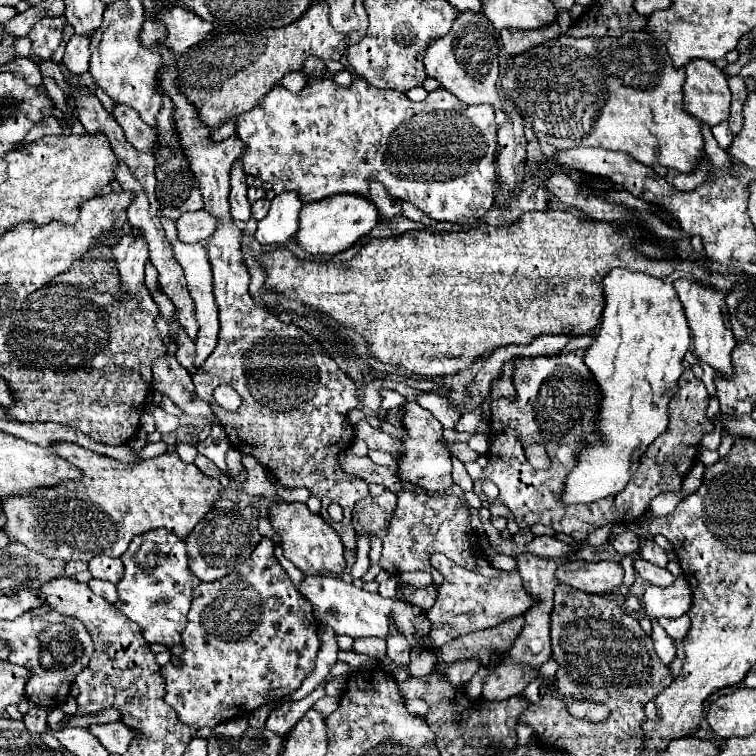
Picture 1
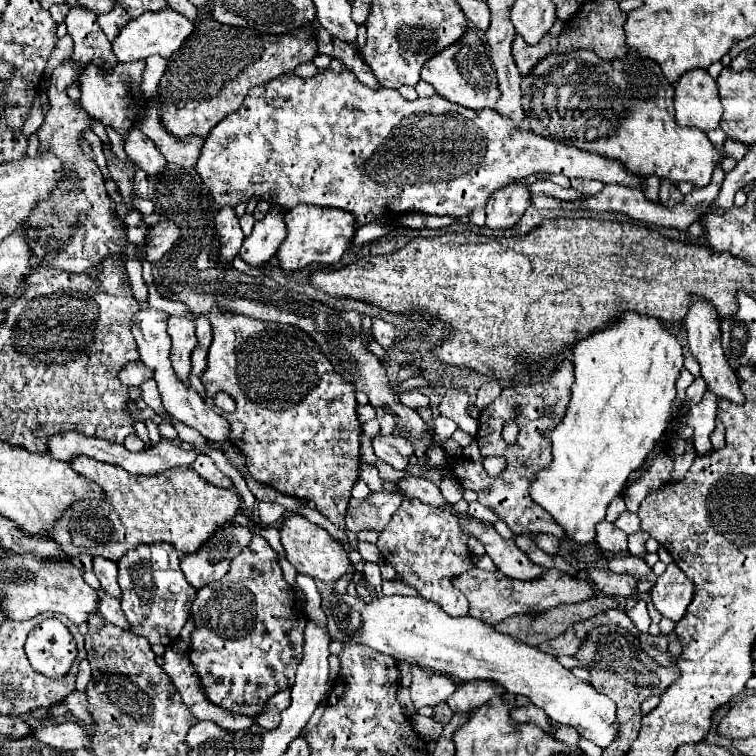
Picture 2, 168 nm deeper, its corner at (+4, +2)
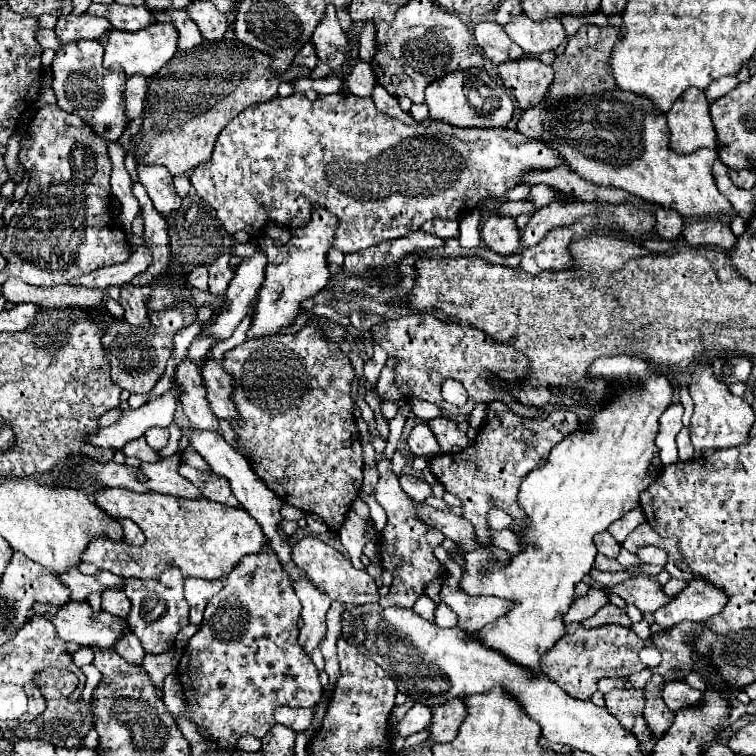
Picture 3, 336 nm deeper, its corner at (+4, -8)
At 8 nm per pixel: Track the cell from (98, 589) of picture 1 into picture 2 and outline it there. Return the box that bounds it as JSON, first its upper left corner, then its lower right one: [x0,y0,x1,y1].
[98,590,130,630]

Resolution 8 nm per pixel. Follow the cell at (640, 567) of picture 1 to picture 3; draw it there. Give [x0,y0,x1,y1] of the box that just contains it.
[590,568,630,588]

